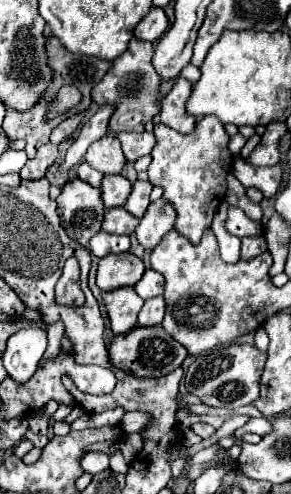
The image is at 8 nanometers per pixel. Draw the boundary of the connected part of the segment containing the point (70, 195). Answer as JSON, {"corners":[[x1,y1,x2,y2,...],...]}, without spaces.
{"corners":[[81,178,69,180,57,198,57,210,63,218,65,232,81,246,87,246,101,230,103,208,101,190,89,186,89,182]]}

